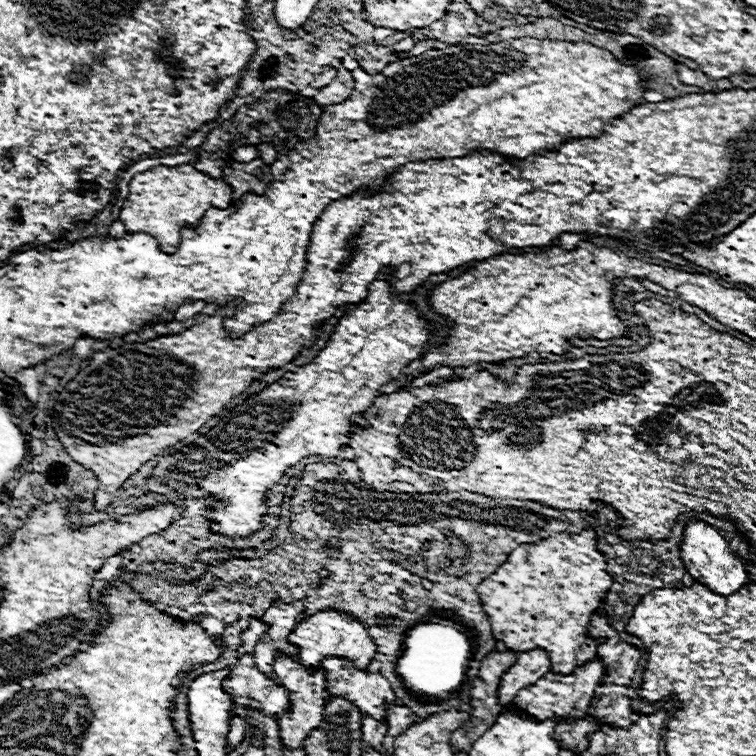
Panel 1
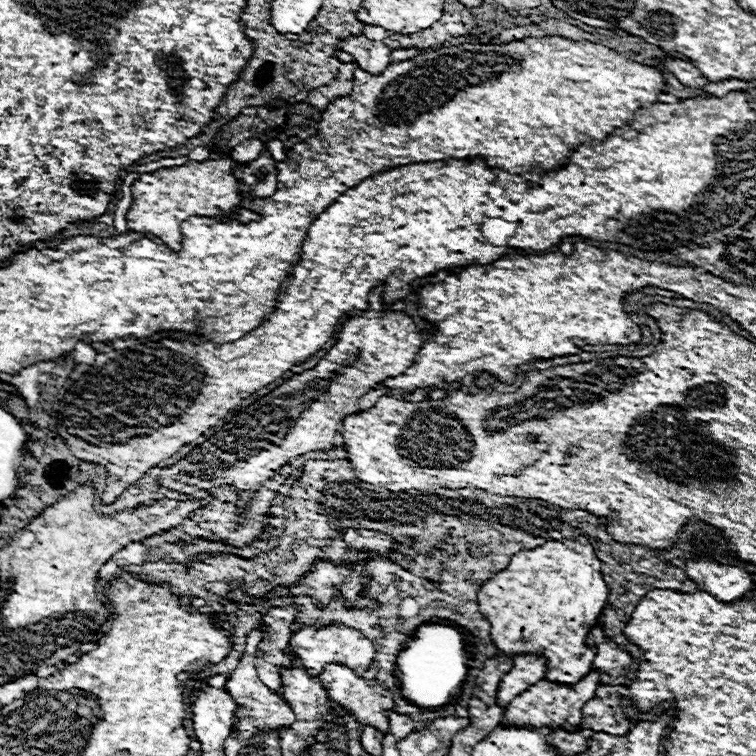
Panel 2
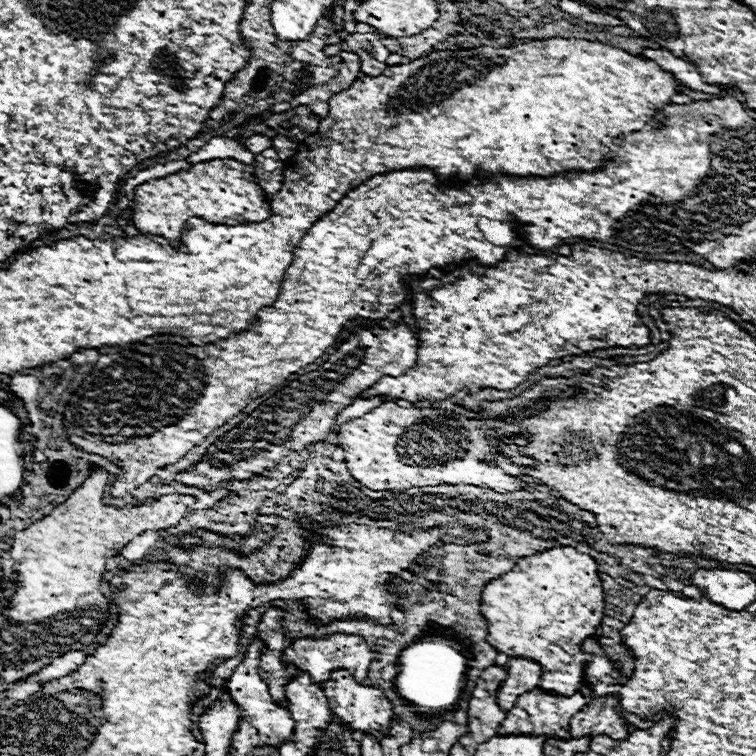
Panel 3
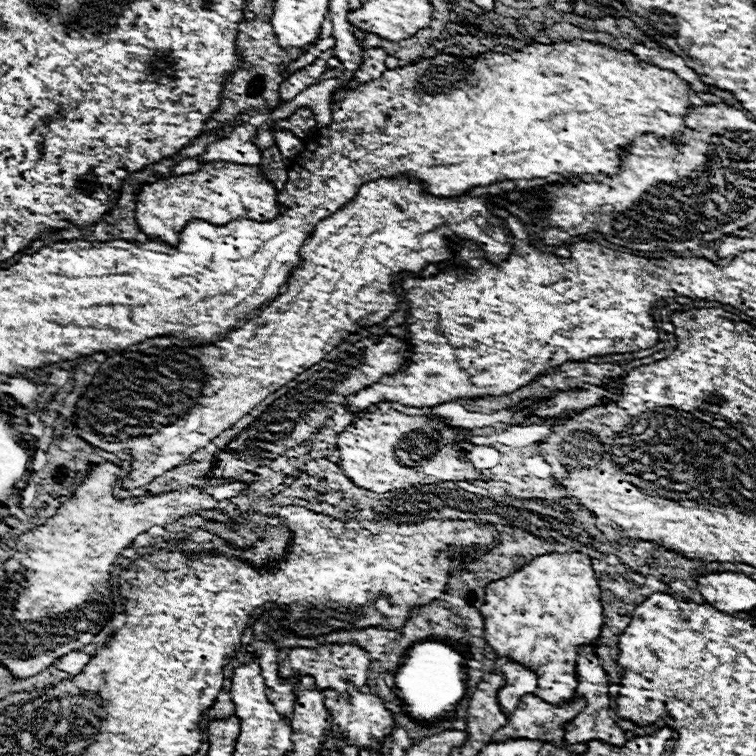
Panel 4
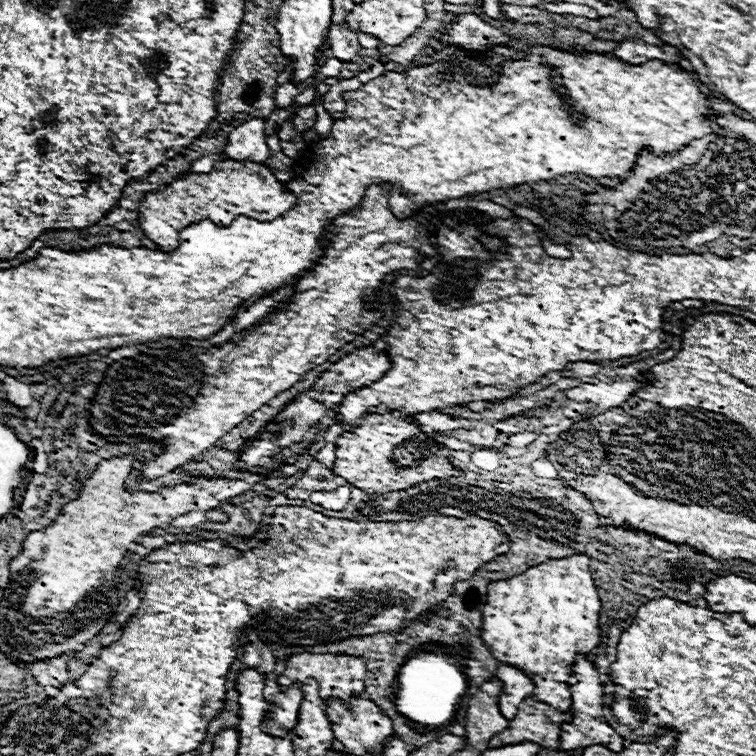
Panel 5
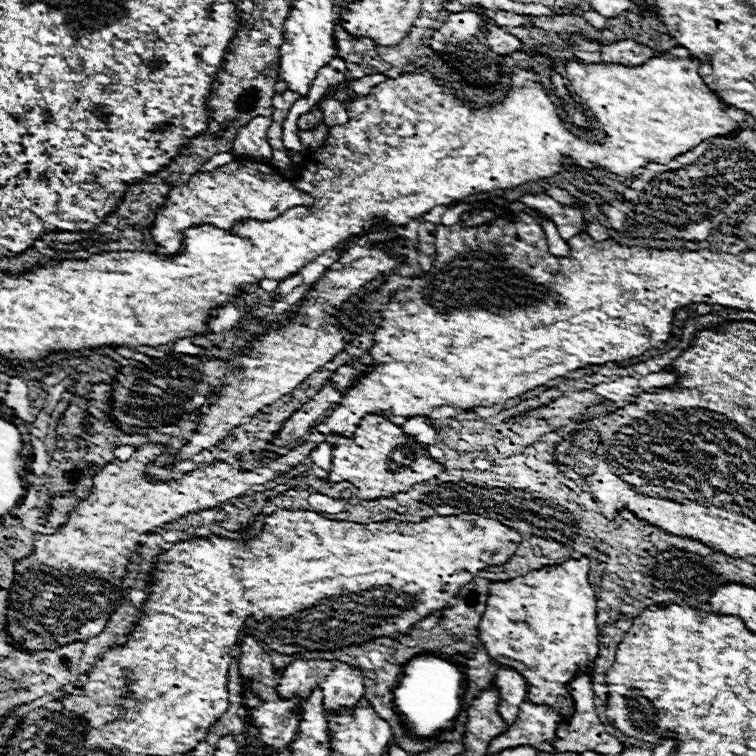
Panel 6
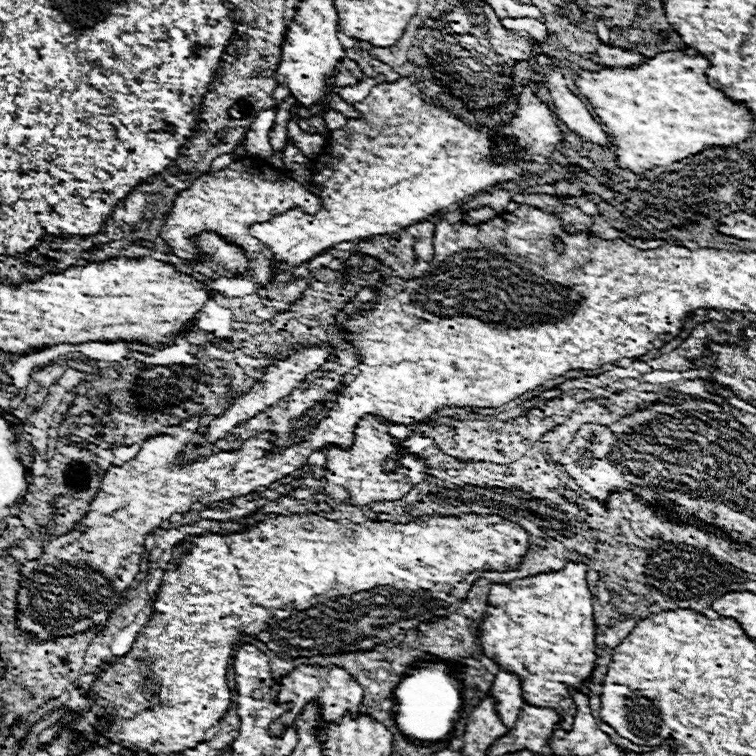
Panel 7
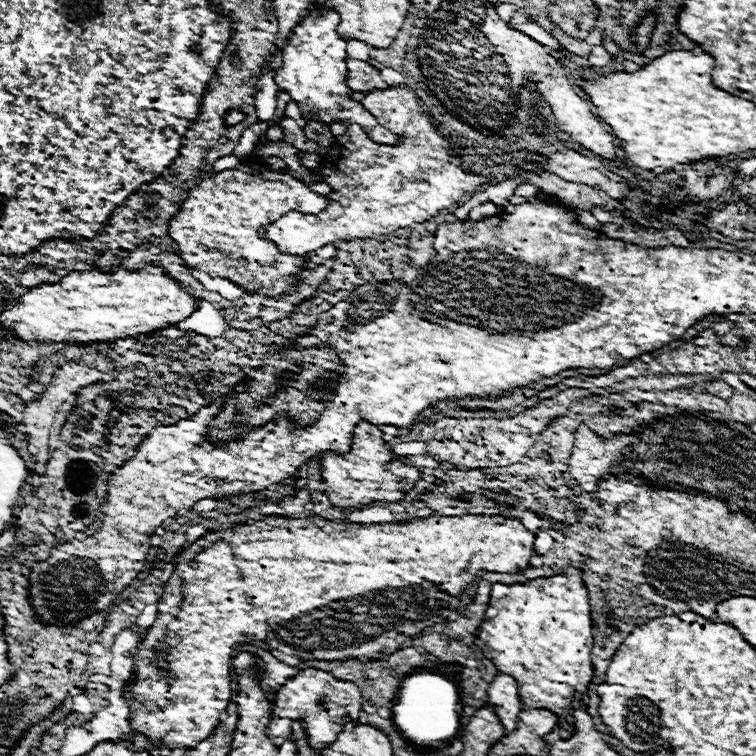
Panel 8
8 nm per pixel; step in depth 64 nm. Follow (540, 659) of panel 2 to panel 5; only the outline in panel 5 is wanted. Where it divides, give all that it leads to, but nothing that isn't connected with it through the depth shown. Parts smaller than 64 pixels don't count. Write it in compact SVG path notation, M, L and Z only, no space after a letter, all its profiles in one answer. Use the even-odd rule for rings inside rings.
M500 664L496 676L504 682L502 694L498 696L500 708L502 708L502 716L506 716L508 720L512 720L516 716L518 704L526 696L530 696L530 692L534 690L534 682L520 668L514 668L510 664L508 666Z

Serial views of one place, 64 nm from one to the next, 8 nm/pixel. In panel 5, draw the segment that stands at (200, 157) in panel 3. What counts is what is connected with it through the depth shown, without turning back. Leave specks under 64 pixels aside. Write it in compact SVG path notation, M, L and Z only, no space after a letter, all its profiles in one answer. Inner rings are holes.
M252 118L244 124L240 124L230 136L228 144L222 148L222 156L230 160L250 160L264 164L270 156L270 150L266 146L264 136L264 118Z

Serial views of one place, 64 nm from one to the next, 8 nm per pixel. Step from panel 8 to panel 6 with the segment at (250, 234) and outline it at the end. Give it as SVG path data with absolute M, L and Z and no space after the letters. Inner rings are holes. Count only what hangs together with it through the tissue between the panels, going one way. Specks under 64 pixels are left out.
M234 160L212 170L212 172L196 172L184 186L170 188L162 208L158 208L154 224L150 228L152 238L168 252L176 254L182 246L182 232L190 226L212 224L216 228L230 230L236 220L274 220L282 212L302 204L314 204L312 196L298 192L290 180L284 180L276 174L272 166L262 162Z

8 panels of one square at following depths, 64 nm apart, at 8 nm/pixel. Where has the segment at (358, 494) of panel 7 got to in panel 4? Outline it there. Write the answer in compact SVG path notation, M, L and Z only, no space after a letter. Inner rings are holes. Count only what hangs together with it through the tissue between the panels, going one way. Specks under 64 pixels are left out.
M390 408L386 414L366 412L362 418L352 422L344 428L344 432L338 434L336 446L340 450L340 466L344 474L356 486L372 490L376 494L416 484L484 480L482 470L474 468L468 460L472 442L462 436L460 428L446 426L442 418L430 418L426 414L410 416L396 408ZM398 452L402 452L404 458L400 458Z

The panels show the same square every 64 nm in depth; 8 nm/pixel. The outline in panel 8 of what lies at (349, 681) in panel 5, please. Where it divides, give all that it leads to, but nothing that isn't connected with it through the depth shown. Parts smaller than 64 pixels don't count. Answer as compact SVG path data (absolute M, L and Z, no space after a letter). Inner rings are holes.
M304 668L296 676L288 678L278 690L274 702L274 716L286 720L302 720L306 726L310 746L314 750L322 750L326 744L336 740L336 734L342 730L344 724L342 720L346 716L350 716L352 720L360 718L360 702L362 702L362 692L354 682L336 680L330 672L324 670Z

